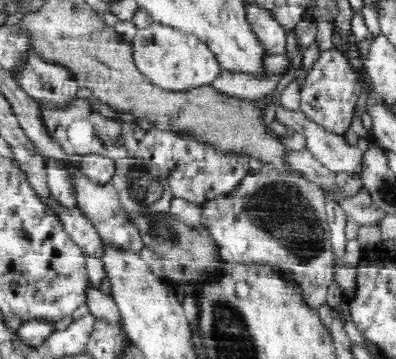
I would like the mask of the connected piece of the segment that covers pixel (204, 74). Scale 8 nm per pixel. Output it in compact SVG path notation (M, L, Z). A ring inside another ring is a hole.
M152 23L148 28L138 29L131 41L137 67L154 83L166 90L184 91L204 85L212 85L222 74L215 52L194 33Z

